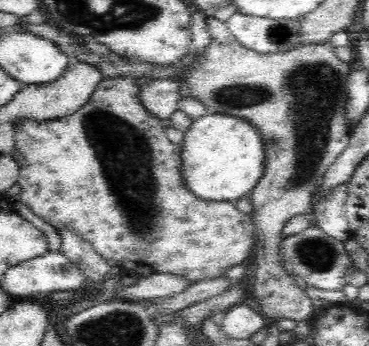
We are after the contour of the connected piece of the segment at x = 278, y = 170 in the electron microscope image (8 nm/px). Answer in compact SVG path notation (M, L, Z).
M48 19L42 20L40 25L30 22L22 30L28 30L44 39L52 40L62 52L74 52L77 61L84 61L94 65L104 77L120 76L123 78L152 78L162 79L178 78L180 80L181 96L196 96L198 100L206 104L208 113L226 113L238 116L258 128L258 134L264 142L264 154L266 154L266 167L262 173L262 179L256 183L254 189L248 195L251 203L251 215L255 227L255 247L250 261L254 275L250 275L249 300L255 308L268 318L274 320L294 319L304 321L313 315L313 300L308 298L305 291L296 285L293 277L283 267L284 261L279 252L279 245L283 240L282 230L284 224L292 217L300 215L311 209L312 192L326 173L326 169L337 160L337 157L348 147L352 129L348 127L345 113L343 112L346 101L347 77L353 65L348 65L340 60L332 46L323 44L301 44L292 49L278 53L258 53L244 47L238 41L232 43L218 43L212 41L194 66L182 68L183 61L174 66L154 66L152 64L140 64L128 61L107 49L91 49L92 45L78 45L72 43L68 35L62 35L56 31Z

